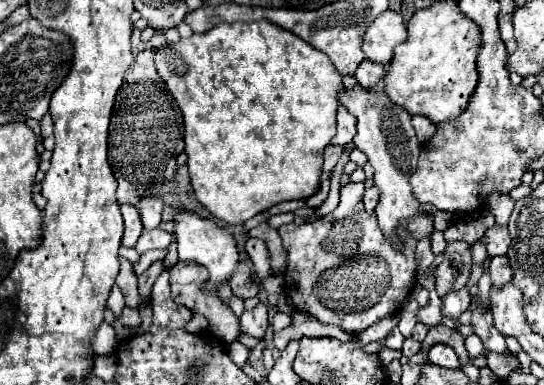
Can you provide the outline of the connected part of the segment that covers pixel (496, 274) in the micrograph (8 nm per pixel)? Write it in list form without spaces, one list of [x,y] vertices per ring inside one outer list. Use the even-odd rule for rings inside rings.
[[[505,255],[501,257],[491,257],[491,267],[489,267],[489,275],[491,275],[491,285],[493,287],[505,287],[511,281],[511,267]]]

